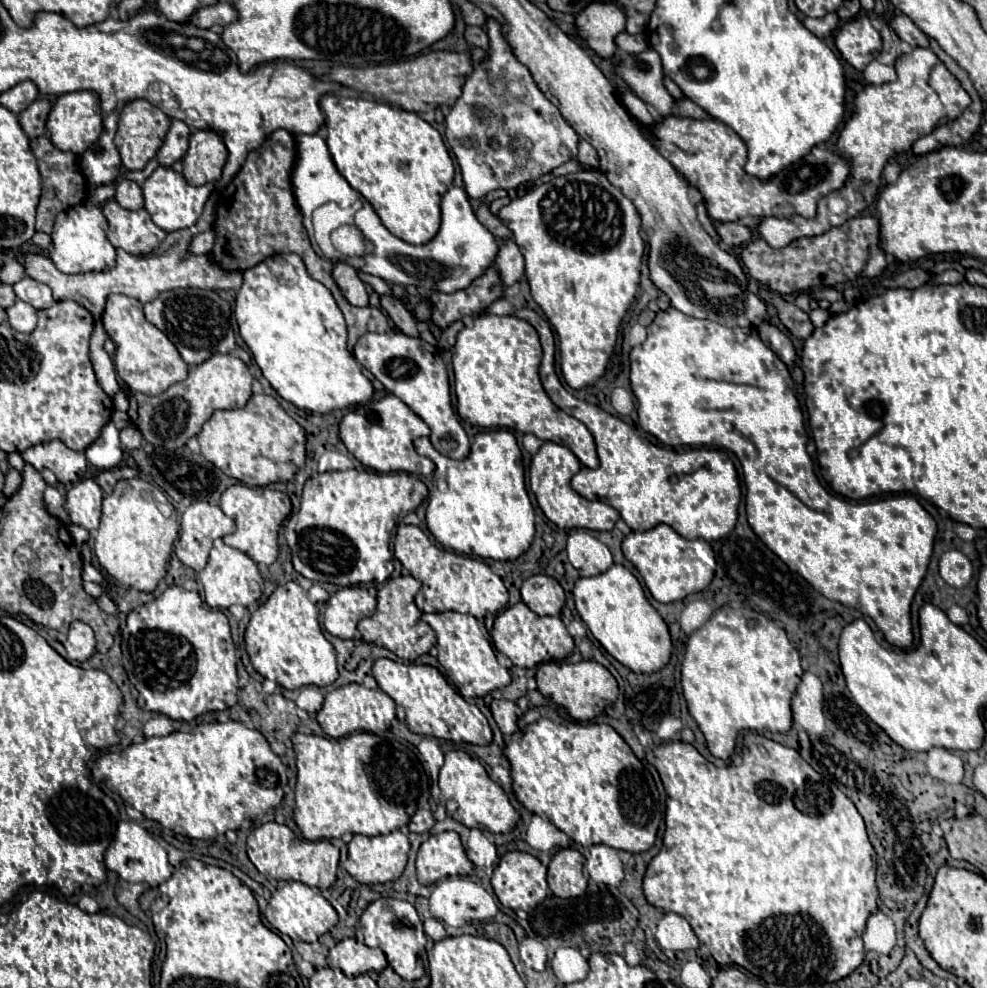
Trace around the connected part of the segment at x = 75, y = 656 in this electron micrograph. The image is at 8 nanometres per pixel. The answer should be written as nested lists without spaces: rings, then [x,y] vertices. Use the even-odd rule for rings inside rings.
[[[72,622],[68,636],[66,636],[66,652],[72,662],[86,662],[94,654],[96,638],[92,628],[86,622]]]

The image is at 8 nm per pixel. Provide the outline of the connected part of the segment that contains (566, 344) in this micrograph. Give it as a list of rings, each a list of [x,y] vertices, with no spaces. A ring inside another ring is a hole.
[[[578,170],[566,176],[554,176],[530,192],[514,198],[500,208],[498,218],[512,230],[514,240],[526,260],[526,280],[534,302],[544,310],[548,322],[560,340],[560,370],[570,388],[584,388],[598,380],[612,356],[618,326],[630,308],[644,256],[640,238],[640,214],[634,204],[614,188],[600,170]]]

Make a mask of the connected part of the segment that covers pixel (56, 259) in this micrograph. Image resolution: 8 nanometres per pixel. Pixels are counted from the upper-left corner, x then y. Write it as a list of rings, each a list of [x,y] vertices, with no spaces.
[[[84,200],[56,216],[56,224],[52,230],[52,244],[48,248],[48,254],[56,268],[64,274],[80,274],[90,270],[106,270],[116,264],[116,252],[114,246],[106,238],[108,222],[102,214],[102,210],[92,204],[90,200]]]

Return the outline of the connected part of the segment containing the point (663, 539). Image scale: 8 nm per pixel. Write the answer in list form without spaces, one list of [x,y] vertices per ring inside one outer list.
[[[658,524],[646,532],[632,532],[622,542],[624,556],[634,564],[634,568],[644,578],[646,588],[658,602],[676,602],[688,594],[704,590],[714,576],[716,560],[710,542],[704,538],[686,540],[678,536],[670,526]]]

